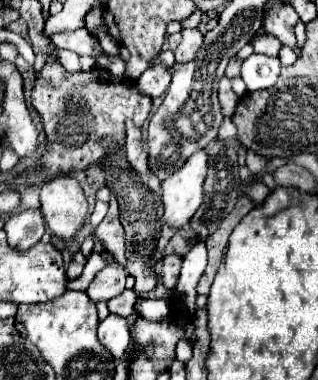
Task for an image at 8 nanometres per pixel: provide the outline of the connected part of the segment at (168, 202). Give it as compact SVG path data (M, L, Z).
M202 148L200 152L194 152L184 166L168 176L168 180L162 182L162 204L164 204L164 216L162 220L174 228L184 228L194 212L200 208L204 198L204 180L208 174L208 150Z

